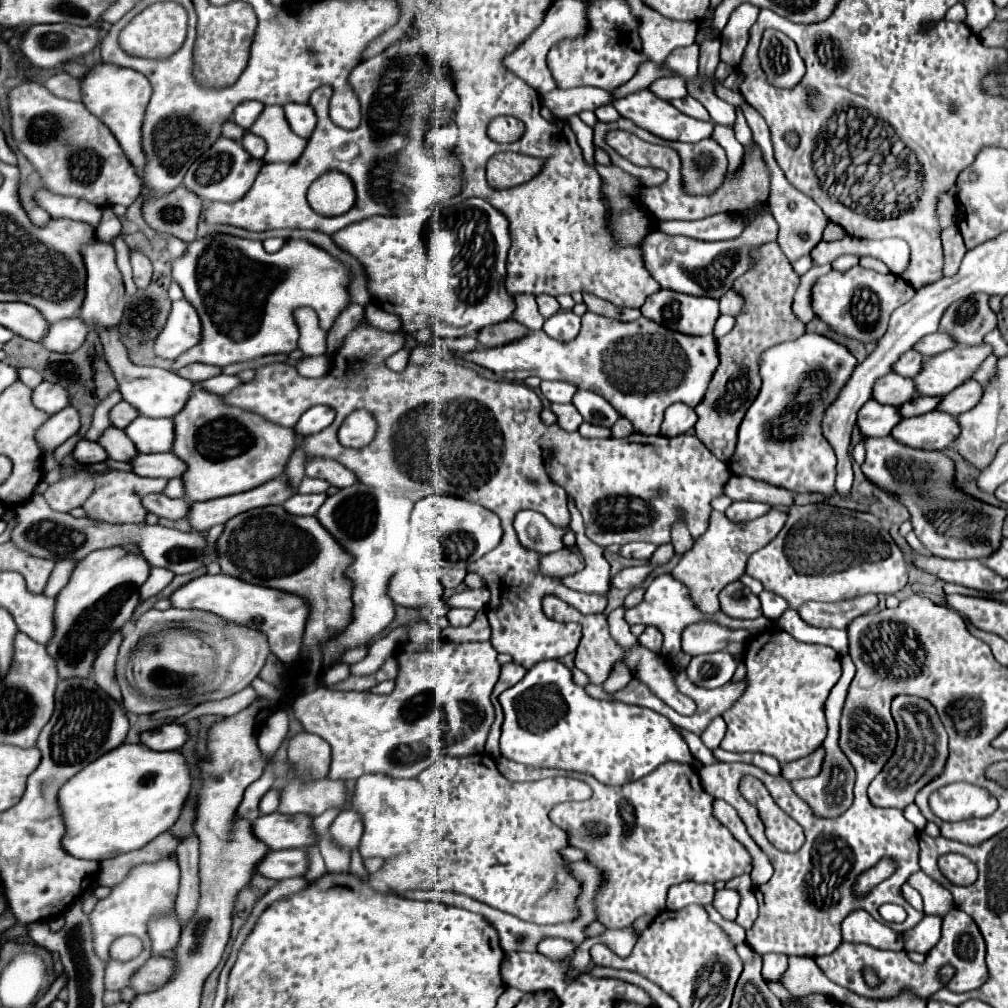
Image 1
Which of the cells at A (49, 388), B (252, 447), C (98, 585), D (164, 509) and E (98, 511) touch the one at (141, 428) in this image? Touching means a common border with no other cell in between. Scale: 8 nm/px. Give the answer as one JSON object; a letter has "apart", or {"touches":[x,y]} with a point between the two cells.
{"A":"apart","B":{"touches":[174,434]},"C":"apart","D":"apart","E":"apart"}

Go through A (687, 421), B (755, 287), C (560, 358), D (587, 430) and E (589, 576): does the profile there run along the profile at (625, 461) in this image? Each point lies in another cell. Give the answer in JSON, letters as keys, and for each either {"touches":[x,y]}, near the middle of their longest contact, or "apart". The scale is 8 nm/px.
{"A":{"touches":[672,436]},"B":{"touches":[709,450]},"C":{"touches":[644,433]},"D":{"touches":[592,437]},"E":{"touches":[583,524]}}

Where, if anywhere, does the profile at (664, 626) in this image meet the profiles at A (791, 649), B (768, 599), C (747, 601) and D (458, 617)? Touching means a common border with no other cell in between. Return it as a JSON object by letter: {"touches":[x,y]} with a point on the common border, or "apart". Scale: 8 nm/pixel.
{"A":{"touches":[760,633]},"B":{"touches":[767,618]},"C":{"touches":[738,618]},"D":"apart"}

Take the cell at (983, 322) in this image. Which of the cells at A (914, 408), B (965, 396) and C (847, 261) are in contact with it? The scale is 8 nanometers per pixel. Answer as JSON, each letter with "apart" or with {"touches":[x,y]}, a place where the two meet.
{"A":"apart","B":"apart","C":"apart"}

